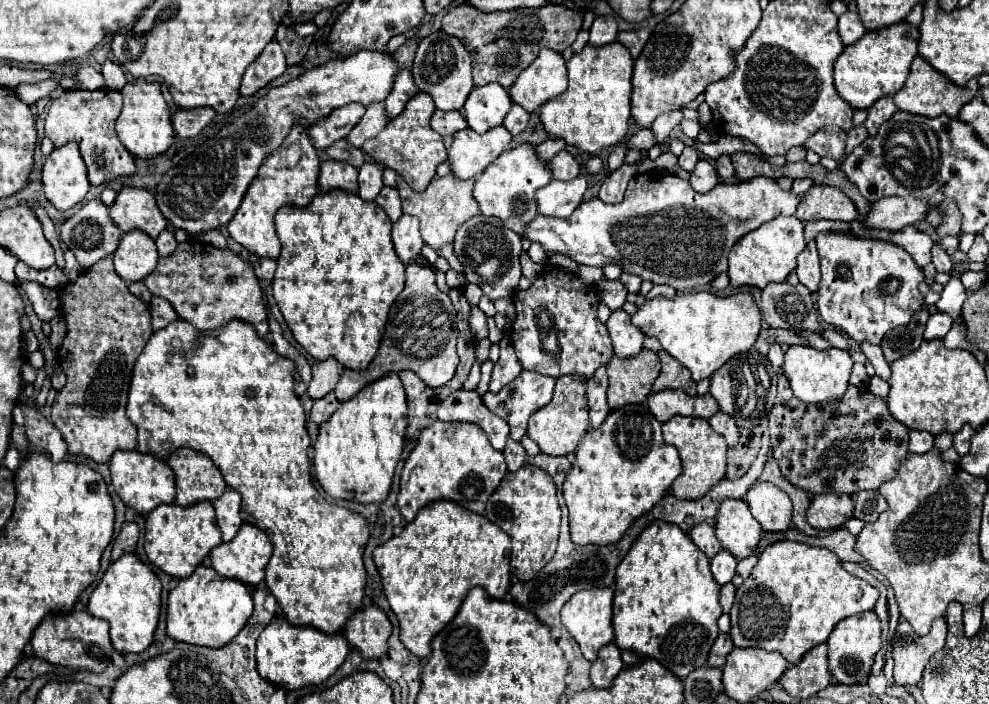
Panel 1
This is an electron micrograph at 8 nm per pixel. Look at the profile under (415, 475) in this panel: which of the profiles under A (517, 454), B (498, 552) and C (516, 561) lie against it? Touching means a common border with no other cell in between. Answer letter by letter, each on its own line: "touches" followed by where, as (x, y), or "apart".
A: touches (505, 461)
B: touches (447, 500)
C: touches (493, 492)

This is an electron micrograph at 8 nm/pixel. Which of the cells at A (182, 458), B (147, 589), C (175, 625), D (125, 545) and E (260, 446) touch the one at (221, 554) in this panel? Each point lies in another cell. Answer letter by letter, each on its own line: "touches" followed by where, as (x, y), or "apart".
A: apart
B: apart
C: touches (228, 576)
D: apart
E: touches (269, 540)

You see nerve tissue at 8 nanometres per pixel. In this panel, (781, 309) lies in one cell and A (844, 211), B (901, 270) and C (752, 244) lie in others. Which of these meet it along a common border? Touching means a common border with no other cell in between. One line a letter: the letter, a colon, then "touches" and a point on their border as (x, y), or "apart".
A: apart
B: touches (818, 312)
C: touches (772, 282)

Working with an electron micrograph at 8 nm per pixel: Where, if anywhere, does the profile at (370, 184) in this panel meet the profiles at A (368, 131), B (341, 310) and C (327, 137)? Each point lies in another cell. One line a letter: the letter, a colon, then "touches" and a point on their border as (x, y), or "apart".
A: apart
B: touches (363, 199)
C: apart

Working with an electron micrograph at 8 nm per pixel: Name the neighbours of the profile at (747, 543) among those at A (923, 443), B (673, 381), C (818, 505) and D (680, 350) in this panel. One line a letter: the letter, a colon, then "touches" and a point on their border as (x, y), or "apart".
A: apart
B: apart
C: apart
D: apart

